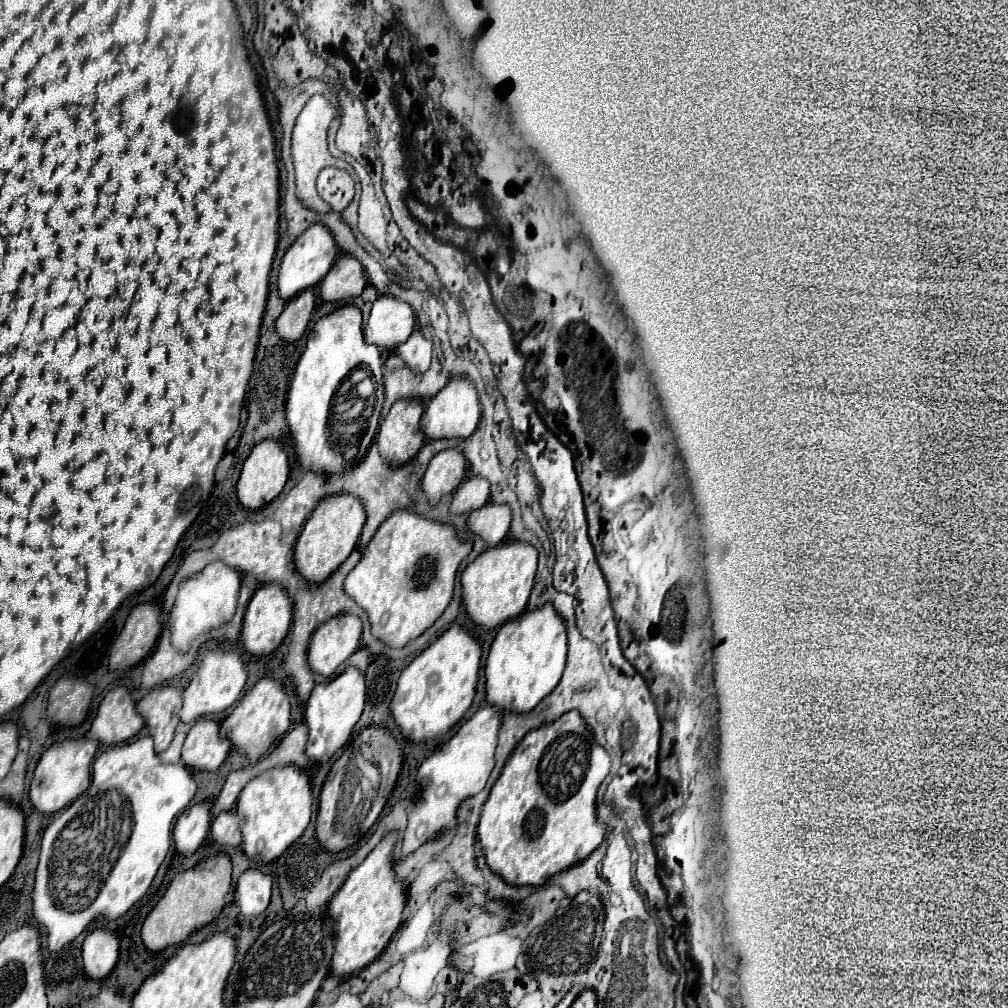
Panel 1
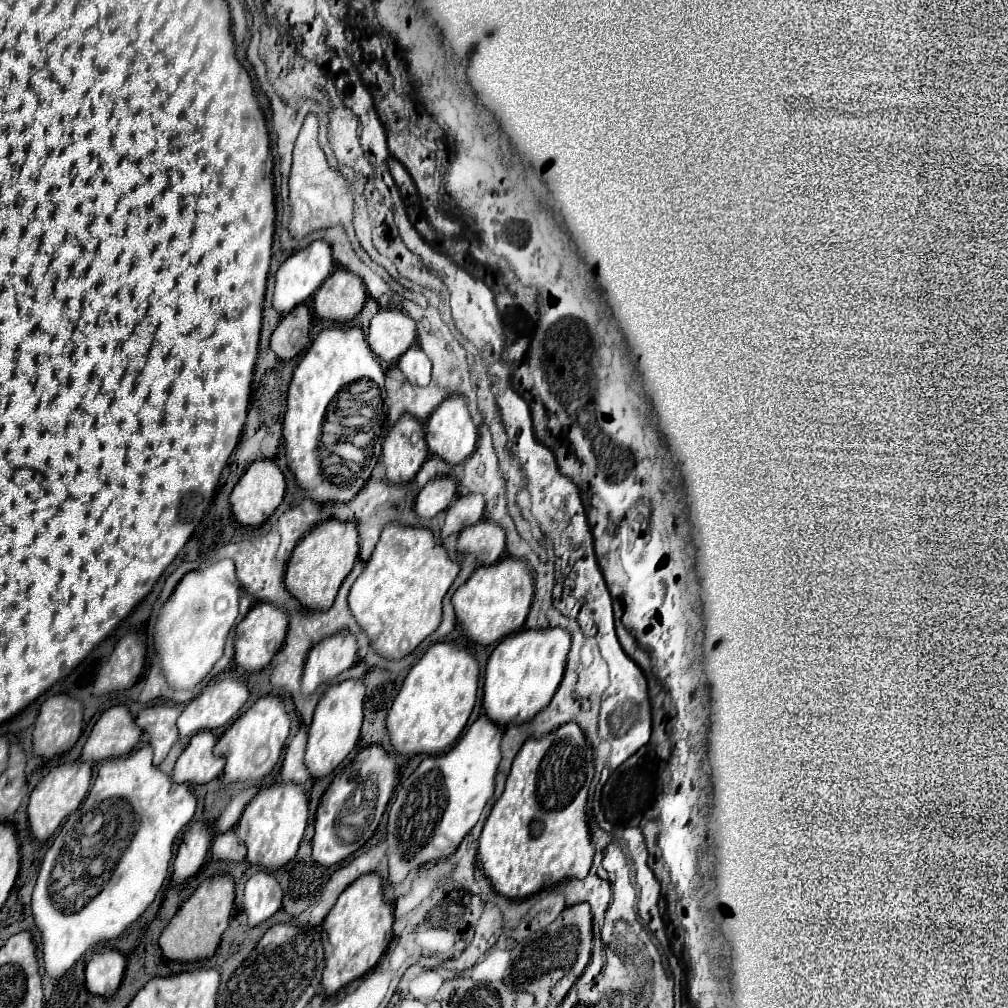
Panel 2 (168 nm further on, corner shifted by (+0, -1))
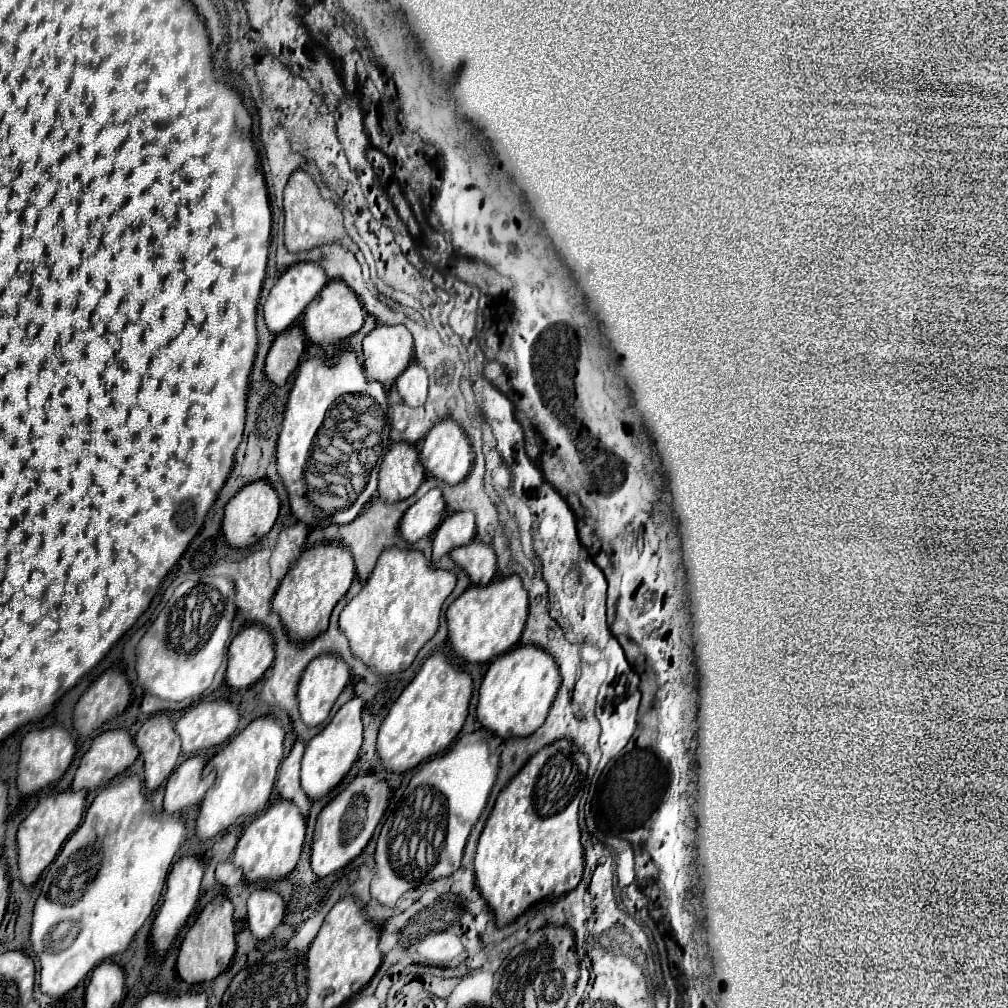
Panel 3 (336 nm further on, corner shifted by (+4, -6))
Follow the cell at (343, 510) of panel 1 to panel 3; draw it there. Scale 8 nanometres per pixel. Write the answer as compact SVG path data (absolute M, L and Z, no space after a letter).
M338 542L312 546L310 550L304 550L300 554L300 558L290 566L286 576L282 578L272 602L272 610L278 612L292 638L296 640L314 638L314 634L324 632L328 628L330 612L350 588L354 574L356 574L354 558L346 546Z

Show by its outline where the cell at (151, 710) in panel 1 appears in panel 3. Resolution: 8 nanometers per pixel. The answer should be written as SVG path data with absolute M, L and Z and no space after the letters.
M166 712L150 716L134 738L144 756L146 788L156 790L174 770L180 756L180 738L174 732L174 722Z

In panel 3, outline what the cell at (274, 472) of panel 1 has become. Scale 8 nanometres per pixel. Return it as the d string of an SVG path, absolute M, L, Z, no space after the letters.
M256 480L256 482L246 484L224 508L222 532L228 540L228 544L234 548L242 548L242 546L254 544L262 536L266 536L278 518L278 510L280 510L280 498L268 480Z

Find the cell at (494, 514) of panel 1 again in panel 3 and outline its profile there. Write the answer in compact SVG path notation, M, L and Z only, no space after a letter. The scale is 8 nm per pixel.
M474 538L466 546L454 548L450 558L468 572L472 584L486 586L496 574L496 554L492 546Z

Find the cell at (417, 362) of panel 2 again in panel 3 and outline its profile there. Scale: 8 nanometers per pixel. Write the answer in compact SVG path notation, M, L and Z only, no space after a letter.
M410 362L408 368L398 376L396 390L408 406L422 406L428 392L428 374L418 362Z

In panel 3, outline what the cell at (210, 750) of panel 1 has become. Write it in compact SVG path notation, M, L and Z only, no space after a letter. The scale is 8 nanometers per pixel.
M202 756L186 758L168 778L164 794L164 812L182 812L188 806L202 802L206 790L214 782L214 772L202 778L206 760Z

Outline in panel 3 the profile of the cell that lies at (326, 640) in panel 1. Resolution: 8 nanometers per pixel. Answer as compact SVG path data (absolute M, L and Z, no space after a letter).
M320 654L318 658L314 658L306 666L298 686L298 706L302 722L306 726L322 724L348 682L350 668L340 656Z

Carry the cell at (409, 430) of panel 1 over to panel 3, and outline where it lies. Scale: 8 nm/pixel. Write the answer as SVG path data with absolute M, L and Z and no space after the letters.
M396 442L380 464L378 496L386 502L410 498L424 478L426 470L420 462L418 450L408 442Z

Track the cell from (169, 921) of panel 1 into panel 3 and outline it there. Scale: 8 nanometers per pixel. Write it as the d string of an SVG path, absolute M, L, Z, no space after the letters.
M218 894L202 908L196 922L190 926L190 930L186 932L180 944L178 958L176 958L178 976L190 984L216 978L222 970L228 968L234 956L234 950L236 950L234 936L236 936L236 928L234 928L234 918L232 918L232 902L224 894Z

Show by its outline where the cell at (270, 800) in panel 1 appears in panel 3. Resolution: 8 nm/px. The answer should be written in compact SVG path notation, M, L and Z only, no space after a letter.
M280 800L246 824L244 832L238 838L238 846L234 850L232 860L236 866L242 868L244 878L248 882L280 880L294 870L302 852L304 834L306 834L306 820L300 814L300 810L292 802Z

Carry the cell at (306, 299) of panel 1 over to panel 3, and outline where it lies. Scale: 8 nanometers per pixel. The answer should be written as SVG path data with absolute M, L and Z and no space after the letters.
M296 324L280 332L266 358L266 376L276 384L284 384L288 376L296 370L304 344L306 336Z

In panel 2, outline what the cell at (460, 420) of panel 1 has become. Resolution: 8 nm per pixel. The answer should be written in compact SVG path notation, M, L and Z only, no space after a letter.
M454 395L440 403L440 407L426 421L426 441L428 441L428 449L432 455L452 465L466 461L474 453L476 441L478 441L478 429L470 417L468 403L464 397Z

